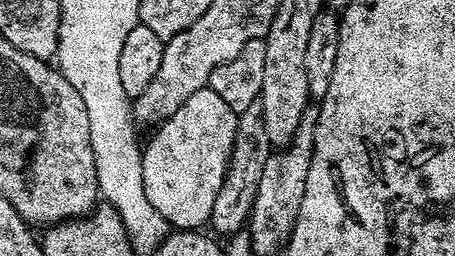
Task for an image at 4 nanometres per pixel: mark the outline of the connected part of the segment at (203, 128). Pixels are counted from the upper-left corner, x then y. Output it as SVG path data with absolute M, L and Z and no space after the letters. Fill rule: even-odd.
M210 87L199 89L199 93L191 93L191 97L187 97L187 101L183 101L183 105L179 105L179 109L172 114L172 117L165 120L154 131L156 131L149 143L146 142L141 155L141 190L147 197L147 201L151 202L169 225L176 230L198 230L205 224L208 224L211 217L211 209L214 208L215 198L218 197L219 189L222 188L222 183L225 180L225 168L229 165L229 154L233 148L235 141L235 129L237 128L238 112L231 109L231 105L227 105L227 101L223 101L223 97L219 97L219 93L215 93Z

